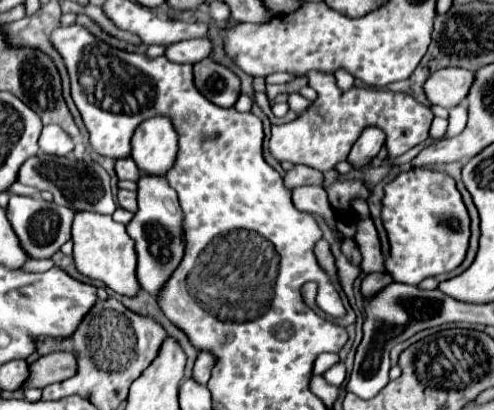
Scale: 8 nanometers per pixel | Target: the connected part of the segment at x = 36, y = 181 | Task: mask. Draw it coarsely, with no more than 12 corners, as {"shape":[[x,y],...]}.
{"shape":[[35,155],[17,181],[71,209],[115,211],[95,161]]}

